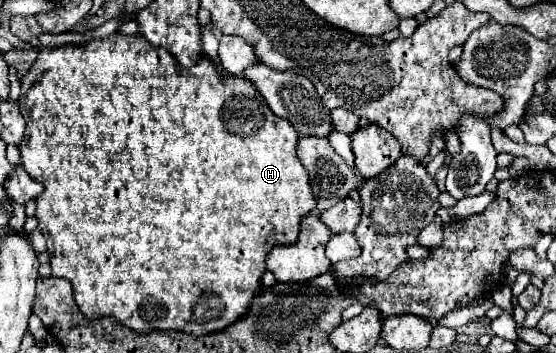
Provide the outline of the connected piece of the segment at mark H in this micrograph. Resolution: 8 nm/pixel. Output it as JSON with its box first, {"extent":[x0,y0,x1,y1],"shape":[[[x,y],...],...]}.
{"extent":[18,32,316,336],"shape":[[[114,32],[106,38],[90,38],[82,44],[42,48],[32,68],[20,78],[20,84],[22,92],[18,104],[26,120],[24,140],[18,146],[22,152],[20,162],[36,182],[44,184],[44,192],[36,198],[38,228],[48,244],[52,274],[72,282],[78,308],[88,318],[112,316],[136,332],[180,330],[202,336],[218,332],[238,320],[248,310],[254,292],[262,288],[266,254],[276,244],[294,244],[302,218],[316,208],[308,172],[296,156],[298,134],[294,126],[270,112],[254,84],[242,80],[242,76],[222,74],[206,54],[194,68],[178,68],[170,52],[146,44],[138,32],[130,36]]]}

